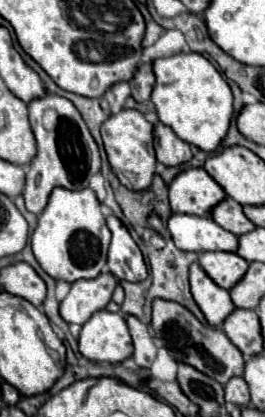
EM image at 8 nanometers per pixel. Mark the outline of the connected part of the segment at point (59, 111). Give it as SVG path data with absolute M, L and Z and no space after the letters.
M48 93L42 99L30 101L28 109L30 109L30 125L38 143L38 153L28 165L22 195L26 201L26 209L34 215L40 215L48 205L52 189L64 187L70 191L80 191L88 187L90 177L100 171L100 153L78 109L68 99Z

